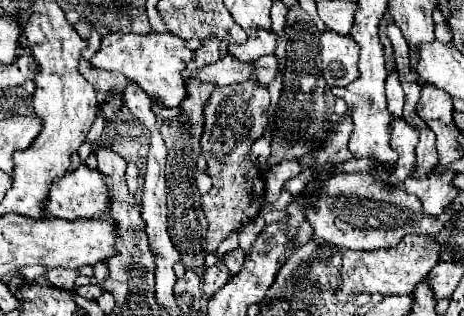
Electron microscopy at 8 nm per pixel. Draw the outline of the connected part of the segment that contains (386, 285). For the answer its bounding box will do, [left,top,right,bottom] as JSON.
[337,236,441,300]

